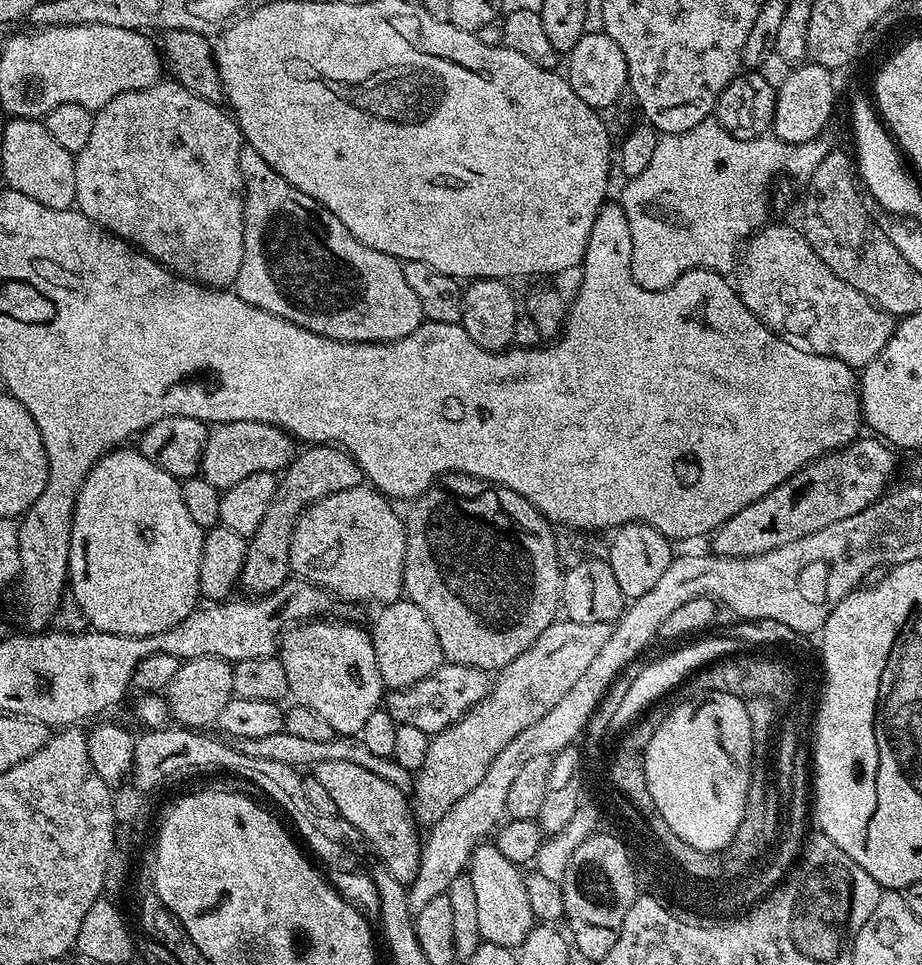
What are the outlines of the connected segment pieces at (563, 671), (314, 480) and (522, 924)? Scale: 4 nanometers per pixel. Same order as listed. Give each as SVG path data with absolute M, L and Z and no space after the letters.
M567 618L557 619L556 623L542 630L536 641L522 654L518 654L514 662L495 673L489 694L482 698L482 702L475 704L459 722L431 737L426 760L414 776L414 815L421 825L436 824L438 818L442 818L446 810L450 810L450 806L454 806L460 798L466 798L466 794L470 794L470 790L474 790L474 786L482 782L486 770L490 770L490 762L498 758L502 749L518 734L522 734L526 726L534 726L534 722L538 722L551 708L558 706L558 701L568 693L570 686L574 686L574 682L578 682L578 677L588 669L591 660L598 655L598 650L602 650L602 646L609 641L612 627L612 624L602 622L579 624Z
M314 444L303 449L305 452L295 457L287 468L279 473L274 498L266 510L266 518L254 530L248 540L246 562L242 566L239 587L253 597L265 596L267 592L276 592L288 579L290 566L290 542L294 526L309 504L315 504L323 496L334 494L338 490L350 490L365 483L364 472L348 451L334 444Z
M481 842L472 851L470 875L474 882L474 895L478 901L478 930L481 941L497 944L503 948L519 949L520 943L528 937L534 926L534 917L530 910L530 897L526 894L524 885L525 873L517 865L512 864L510 858L504 857L497 850L495 843Z

